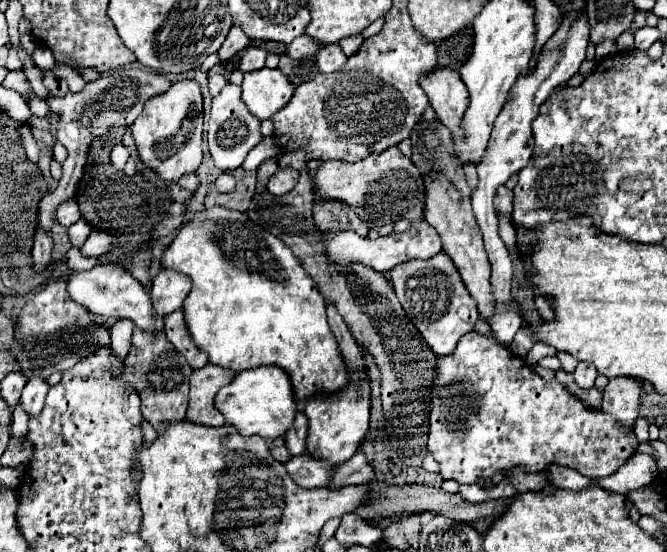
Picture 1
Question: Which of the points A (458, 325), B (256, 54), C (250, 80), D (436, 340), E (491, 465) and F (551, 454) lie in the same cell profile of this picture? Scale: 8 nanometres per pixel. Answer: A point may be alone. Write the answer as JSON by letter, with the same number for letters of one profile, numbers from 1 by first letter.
{"A":1,"B":2,"C":3,"D":1,"E":4,"F":4}

